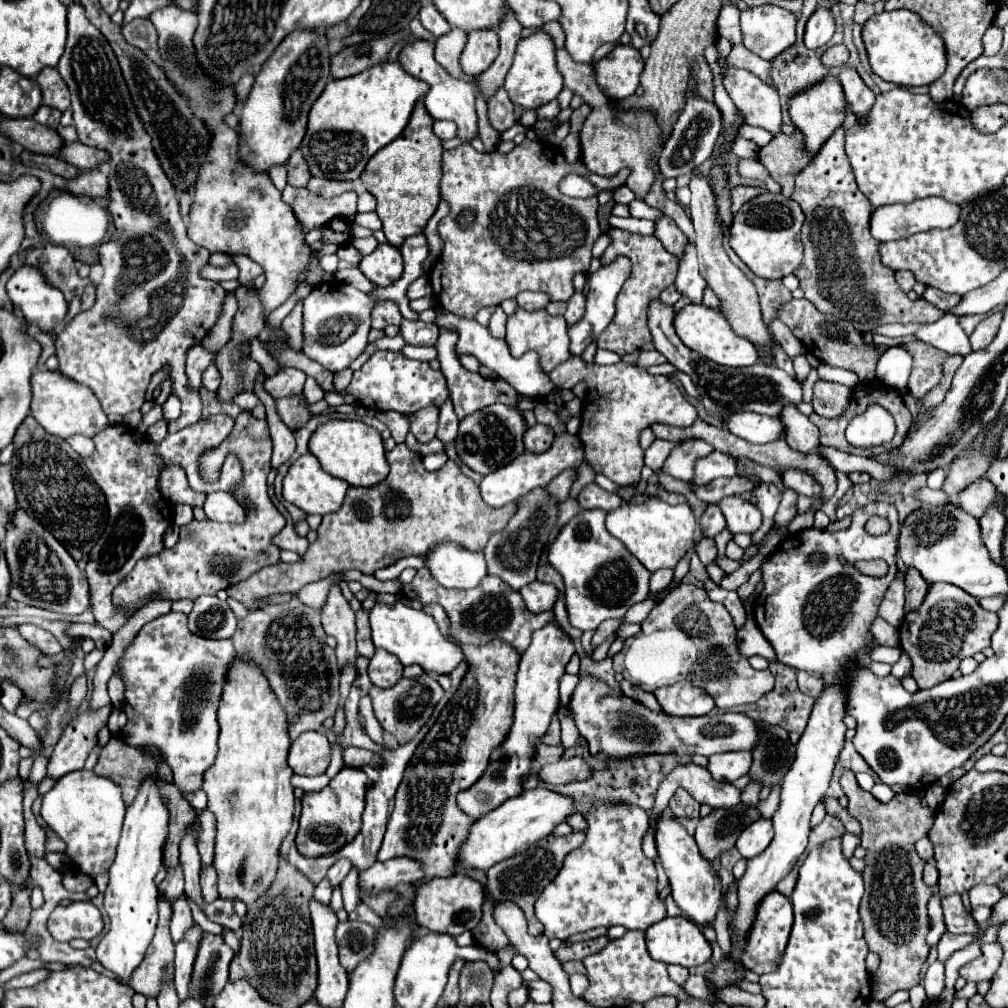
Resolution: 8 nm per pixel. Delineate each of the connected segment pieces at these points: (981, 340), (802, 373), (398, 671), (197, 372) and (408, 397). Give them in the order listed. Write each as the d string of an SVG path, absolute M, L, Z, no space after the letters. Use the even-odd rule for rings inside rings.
M993 312L993 314L989 314L989 316L975 328L975 332L969 336L971 348L973 348L973 350L981 350L981 348L989 346L989 342L997 336L997 330L999 330L1001 320L1003 320L1003 312Z
M805 354L797 356L793 364L795 364L795 374L797 374L797 380L801 382L801 380L809 374L809 370L811 370L811 366L809 366L809 362L807 362L807 356L805 356Z
M375 650L369 662L369 678L379 688L391 688L403 674L403 664L387 650Z
M195 346L189 350L187 354L187 362L185 362L185 372L189 376L189 386L199 390L201 388L201 374L207 366L211 366L215 362L215 354L207 352L203 346Z
M375 352L361 370L353 372L353 380L345 392L351 392L355 400L371 410L395 410L401 414L435 406L441 408L449 400L449 390L441 370L433 370L427 362L411 360L403 352Z

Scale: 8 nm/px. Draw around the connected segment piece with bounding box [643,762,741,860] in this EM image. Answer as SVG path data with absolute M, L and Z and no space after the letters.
M693 762L677 766L677 768L675 768L669 776L665 776L665 780L661 782L659 792L657 792L657 800L655 800L655 806L653 806L653 810L649 812L649 830L647 830L647 834L643 836L643 852L645 852L645 856L651 858L651 860L657 858L655 832L653 832L653 830L655 830L655 824L657 824L657 820L661 818L663 808L667 808L671 794L673 794L677 788L685 788L699 804L709 804L711 808L733 808L733 806L737 806L737 804L741 802L741 792L739 792L731 782L717 782L717 780L713 780L707 768L703 768L703 766L699 766L699 764L693 764Z

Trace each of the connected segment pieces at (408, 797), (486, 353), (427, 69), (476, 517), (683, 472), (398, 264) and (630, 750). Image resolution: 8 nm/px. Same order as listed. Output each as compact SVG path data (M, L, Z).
M505 642L461 646L461 650L469 662L469 672L405 770L377 860L383 862L395 856L417 858L429 866L429 870L425 870L429 878L465 874L477 880L485 890L485 898L489 898L487 872L479 868L463 868L459 862L459 848L465 844L473 820L461 814L455 796L481 776L491 750L501 744L505 730L511 726L519 654Z
M453 314L447 316L437 316L437 324L445 328L453 328L459 332L459 342L457 342L457 354L473 354L483 366L491 368L497 372L499 378L503 378L507 384L511 384L521 396L547 396L549 392L555 390L555 384L551 382L549 374L541 368L539 364L539 354L535 350L525 352L521 358L513 358L509 352L509 346L505 340L493 338L485 326L481 326L475 320L461 320Z
M415 40L413 44L409 44L401 56L399 62L403 64L403 68L419 78L425 80L431 88L425 94L425 108L427 112L435 118L435 120L453 120L457 124L457 138L461 138L463 142L471 142L477 136L477 112L475 112L475 94L473 94L473 84L465 82L465 80L457 80L453 76L449 76L433 58L433 44L429 44L427 40Z
M397 444L391 452L387 452L387 462L391 466L391 472L385 480L381 480L377 486L369 486L369 488L351 486L345 494L341 508L337 512L323 516L323 522L317 528L319 538L317 538L317 542L313 542L309 546L309 550L305 552L301 562L295 562L295 564L277 562L273 566L267 566L267 568L259 570L257 574L249 576L247 580L243 580L235 586L229 586L227 594L231 598L243 602L249 610L255 610L257 598L277 594L277 592L297 594L305 584L317 582L317 580L327 578L329 574L341 572L341 570L359 570L363 574L375 574L379 568L385 568L405 556L429 554L433 550L433 546L437 546L437 544L455 542L469 550L483 550L487 546L489 538L495 532L503 532L507 528L509 520L517 514L517 502L503 506L503 508L491 508L489 504L485 504L479 494L479 486L471 478L467 478L453 460L447 460L447 464L437 472L427 472L423 468L419 454L413 454L405 444Z
M703 440L683 442L681 446L673 448L673 452L669 454L669 458L663 464L663 470L667 474L671 474L673 478L689 482L693 478L693 464L695 464L695 460L705 456L705 454L711 454L711 452L713 452L713 446L703 442Z
M379 244L375 252L365 256L359 264L359 270L375 284L375 286L389 286L403 274L403 260L399 248L391 244Z
M583 678L577 684L569 702L569 710L581 736L585 736L589 742L589 750L609 758L627 758L649 752L677 752L681 758L689 758L691 754L713 756L717 752L737 750L751 752L761 738L761 728L745 714L725 712L721 716L715 714L699 718L673 718L663 712L651 712L647 706L623 696L621 692L609 690L603 682L595 682L593 678Z

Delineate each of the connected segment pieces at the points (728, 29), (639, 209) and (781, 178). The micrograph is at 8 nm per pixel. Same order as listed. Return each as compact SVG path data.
M732 3L724 5L719 13L718 33L721 37L727 38L732 45L743 43L740 28L740 10Z
M633 200L633 204L629 204L629 210L631 210L631 216L637 216L637 218L649 218L653 222L657 222L659 218L663 218L663 212L653 208L653 206L647 206L643 200Z
M797 130L795 138L777 134L767 146L763 146L758 152L759 162L769 170L771 178L781 186L781 194L785 196L793 194L795 176L813 158L801 148L803 148L803 138L801 138L801 132Z

